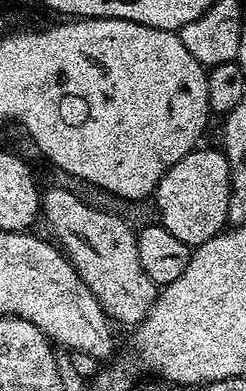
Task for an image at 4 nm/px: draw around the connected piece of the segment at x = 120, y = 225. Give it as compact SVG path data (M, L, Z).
M50 188L47 192L45 189L40 196L40 212L58 235L57 243L66 259L78 271L88 290L92 290L107 317L131 326L141 324L150 313L160 288L144 274L144 266L140 266L135 229L130 229L121 215L92 208L77 191L69 192L66 188Z

